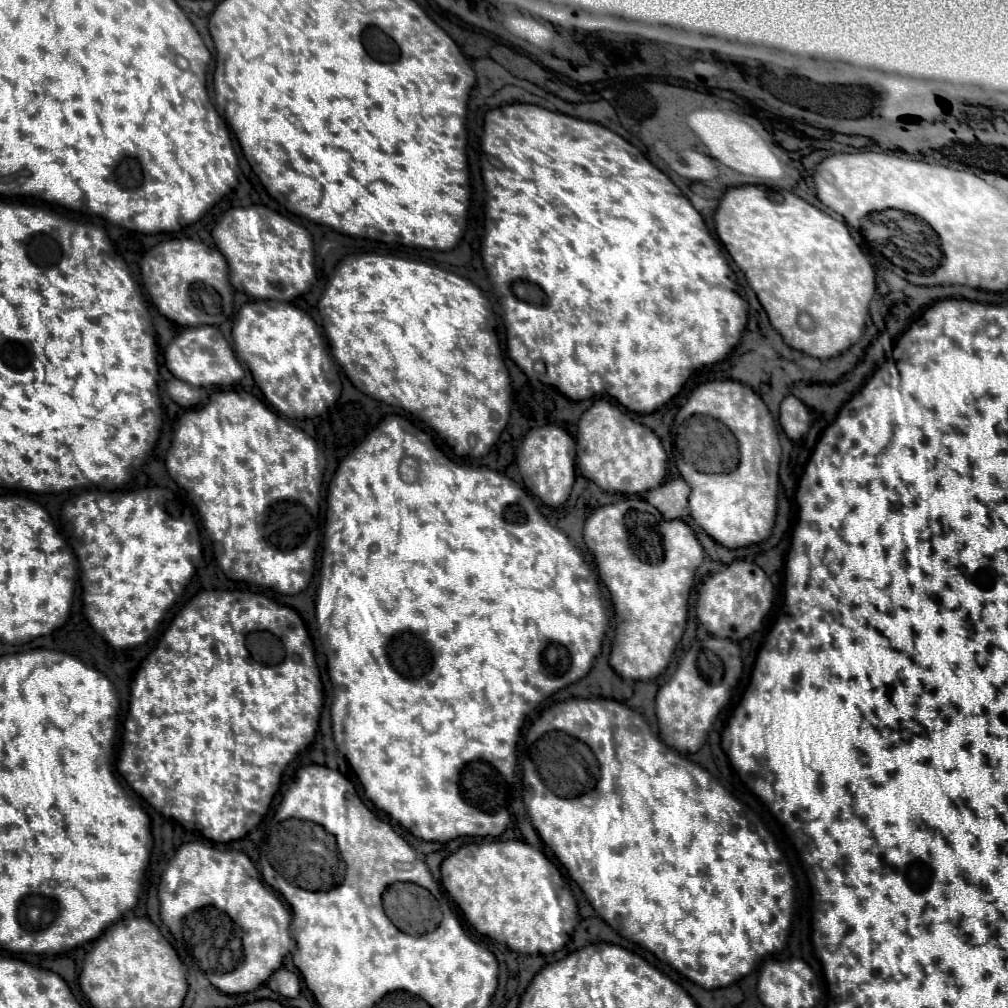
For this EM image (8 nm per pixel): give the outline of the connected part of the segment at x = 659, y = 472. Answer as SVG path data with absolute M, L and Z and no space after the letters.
M601 399L595 401L577 425L577 469L583 477L595 481L603 491L611 493L645 493L659 487L665 477L667 455L657 435L635 423L623 409Z

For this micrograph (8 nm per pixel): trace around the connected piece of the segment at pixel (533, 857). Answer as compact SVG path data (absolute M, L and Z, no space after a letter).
M522 840L463 845L441 863L441 883L483 935L525 955L549 955L565 945L561 907L551 883L549 859Z

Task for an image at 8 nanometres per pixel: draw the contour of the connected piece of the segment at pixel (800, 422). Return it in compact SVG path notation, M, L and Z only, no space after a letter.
M789 395L783 399L781 403L781 411L779 411L779 423L785 431L785 435L791 441L799 441L807 435L809 425L811 425L811 413L807 409L807 405L803 405L797 397Z

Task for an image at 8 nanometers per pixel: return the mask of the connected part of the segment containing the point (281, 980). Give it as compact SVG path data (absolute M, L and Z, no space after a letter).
M281 967L279 971L275 971L275 973L271 975L271 979L269 979L267 985L269 985L271 991L279 993L279 995L285 997L285 999L295 999L295 997L299 995L299 989L301 989L299 977L297 977L295 973L287 971L285 967Z

